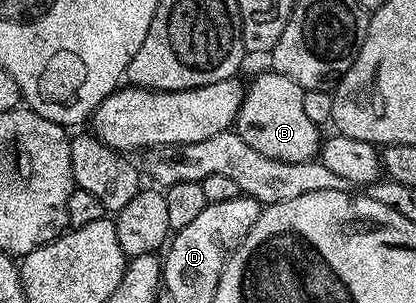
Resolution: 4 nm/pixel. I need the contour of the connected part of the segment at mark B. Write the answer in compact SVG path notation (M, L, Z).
M277 72L258 74L245 87L238 112L236 133L264 156L281 162L309 162L320 150L320 127L304 112L302 87Z

